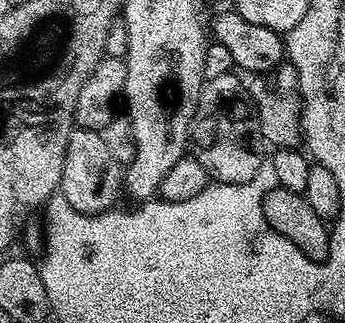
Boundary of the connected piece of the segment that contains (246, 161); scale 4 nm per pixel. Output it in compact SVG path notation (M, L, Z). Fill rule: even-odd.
M232 72L208 80L201 88L200 99L189 126L190 144L197 160L216 181L243 184L251 181L262 167L267 144L256 111L256 102L242 81Z

